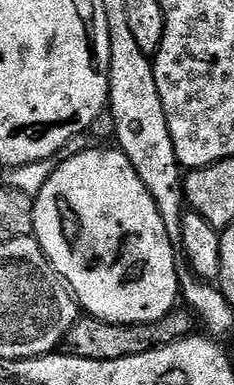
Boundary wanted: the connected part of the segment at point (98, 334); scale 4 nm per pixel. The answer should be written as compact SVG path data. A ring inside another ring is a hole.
M175 308L167 316L147 324L111 324L107 320L81 316L67 332L63 350L79 360L123 360L127 356L143 356L143 352L190 337L194 333L193 326L194 315L185 308Z

